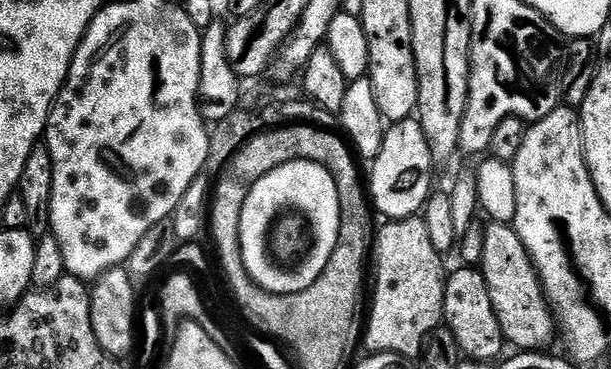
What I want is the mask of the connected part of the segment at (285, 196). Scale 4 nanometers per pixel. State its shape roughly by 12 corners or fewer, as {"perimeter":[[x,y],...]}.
{"perimeter":[[320,163],[250,188],[252,281],[275,295],[318,281],[341,243],[343,202]]}

